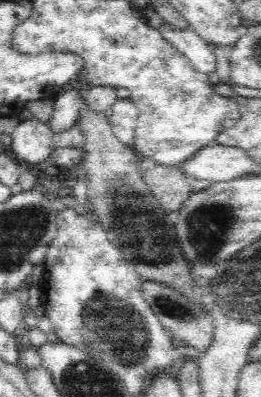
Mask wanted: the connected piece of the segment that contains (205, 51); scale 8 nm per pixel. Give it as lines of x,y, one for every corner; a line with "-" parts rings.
163,21
163,24
157,28
164,38
177,51
181,52
191,66
203,74
211,74
217,68
216,56
213,55
209,46
190,29
182,30

